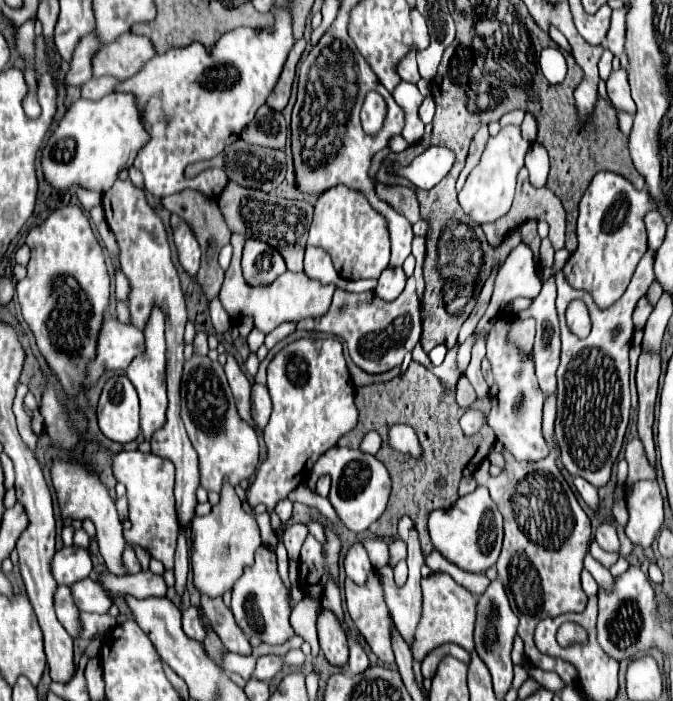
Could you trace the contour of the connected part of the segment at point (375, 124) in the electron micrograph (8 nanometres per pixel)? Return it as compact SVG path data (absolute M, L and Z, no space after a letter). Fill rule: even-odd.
M368 92L360 118L362 118L364 132L370 134L370 136L376 136L382 130L384 120L386 120L386 102L384 102L384 98L376 92Z

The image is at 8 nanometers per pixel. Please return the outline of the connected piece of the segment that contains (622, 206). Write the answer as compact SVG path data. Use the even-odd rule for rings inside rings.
M598 172L588 190L584 192L582 200L580 200L580 216L578 216L578 250L570 256L570 260L566 262L566 266L562 268L566 280L570 282L572 288L580 288L580 290L588 290L594 296L594 302L600 308L608 308L610 304L614 304L626 290L640 258L644 256L644 252L648 250L648 242L646 242L646 226L644 226L644 214L648 214L650 210L654 210L654 198L652 194L644 188L638 190L634 188L634 184L630 180L626 180L620 174L614 172Z

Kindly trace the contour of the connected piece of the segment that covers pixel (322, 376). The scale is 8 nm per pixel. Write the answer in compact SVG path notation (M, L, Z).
M300 338L284 346L268 364L268 390L272 398L272 416L268 426L264 428L264 440L268 446L268 458L262 462L254 474L254 482L246 490L246 502L254 508L256 504L264 504L268 512L274 512L274 506L284 500L296 486L306 482L314 462L332 446L336 446L338 438L350 432L356 426L356 406L354 406L354 382L346 368L346 360L342 354L342 344L334 338L312 340Z

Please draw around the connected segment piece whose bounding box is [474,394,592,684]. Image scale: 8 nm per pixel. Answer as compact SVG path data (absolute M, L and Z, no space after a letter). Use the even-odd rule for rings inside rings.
M550 394L544 402L542 421L550 456L542 460L540 466L532 462L530 468L530 462L520 462L512 458L508 450L502 450L506 470L500 476L491 476L489 461L485 459L474 472L474 478L480 486L488 488L492 500L504 516L504 546L496 562L496 570L504 582L510 606L520 618L518 636L524 640L528 662L540 670L554 670L566 684L578 684L578 670L572 664L542 654L534 644L534 628L542 618L560 616L564 612L582 612L588 602L588 596L580 586L580 572L592 542L592 528L586 512L580 508L574 492L556 466L560 452L554 432L555 420L556 394Z

